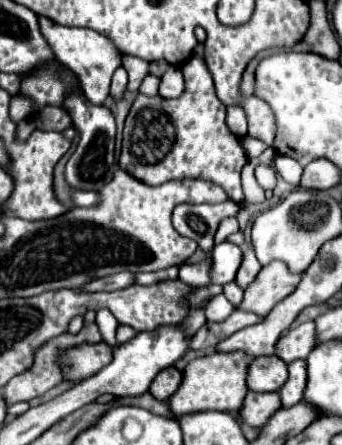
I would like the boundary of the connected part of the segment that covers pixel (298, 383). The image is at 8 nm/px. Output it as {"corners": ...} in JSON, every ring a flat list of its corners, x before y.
{"corners":[[302,359,292,361,288,365,288,373,290,373,290,377,288,377,286,385,278,391,280,397,282,397,282,405,284,407,296,405,304,397,304,389,306,389,306,361,302,361]]}

